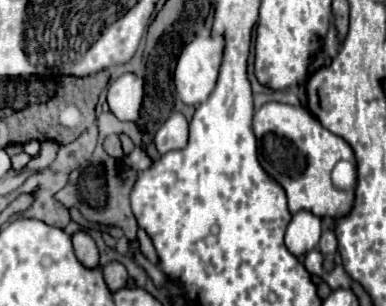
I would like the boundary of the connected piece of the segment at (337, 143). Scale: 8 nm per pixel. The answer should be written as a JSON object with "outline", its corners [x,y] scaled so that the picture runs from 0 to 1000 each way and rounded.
{"outline":[[[689,333],[658,373],[658,444],[668,458],[668,516],[679,549],[699,582],[710,582],[741,627],[746,686],[767,699],[772,686],[808,686],[829,712],[876,719],[907,699],[917,673],[917,621],[870,621],[855,595],[855,562],[876,523],[917,529],[917,497],[896,458],[845,425],[798,353]]]}

